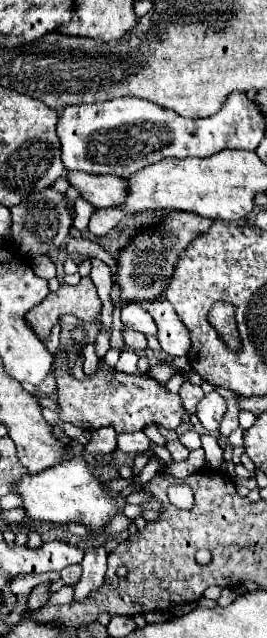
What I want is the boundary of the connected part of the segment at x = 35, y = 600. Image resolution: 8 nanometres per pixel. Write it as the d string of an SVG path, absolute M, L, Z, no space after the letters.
M40 584L32 590L32 594L28 596L28 610L36 610L40 606L44 606L48 602L50 594L48 594L48 584Z

